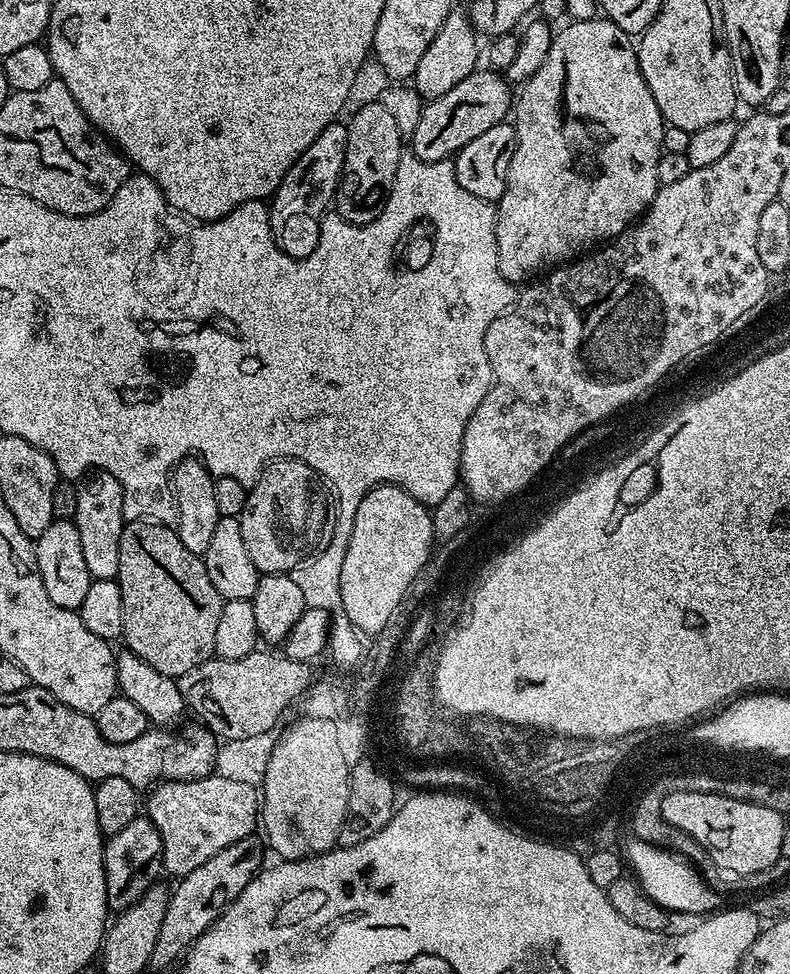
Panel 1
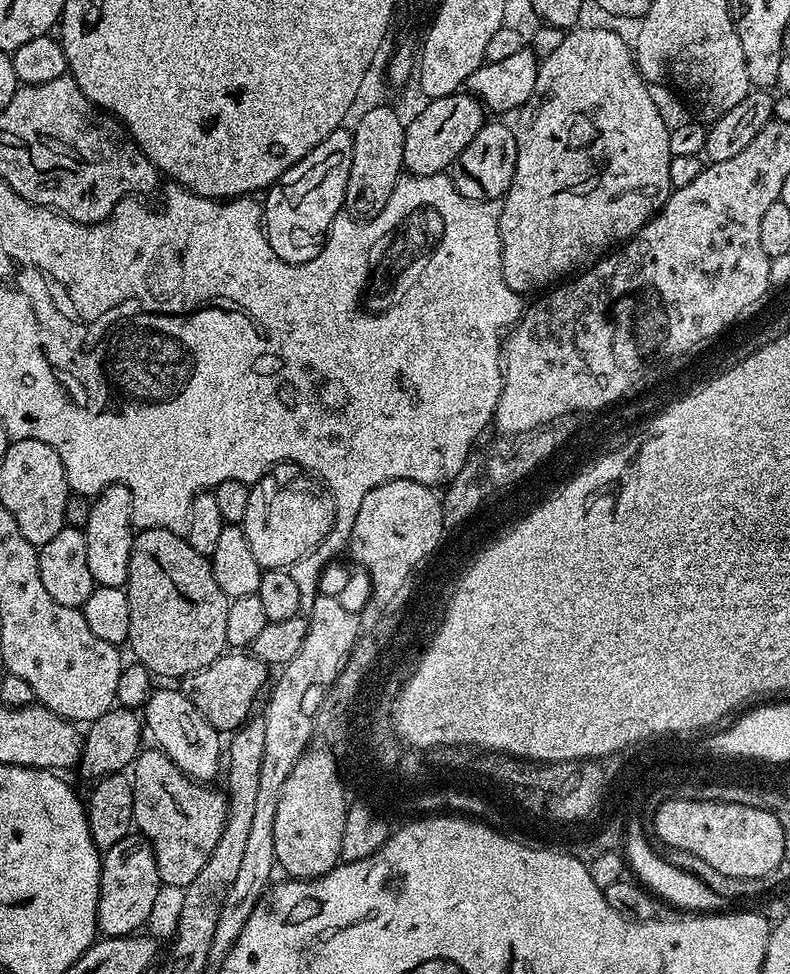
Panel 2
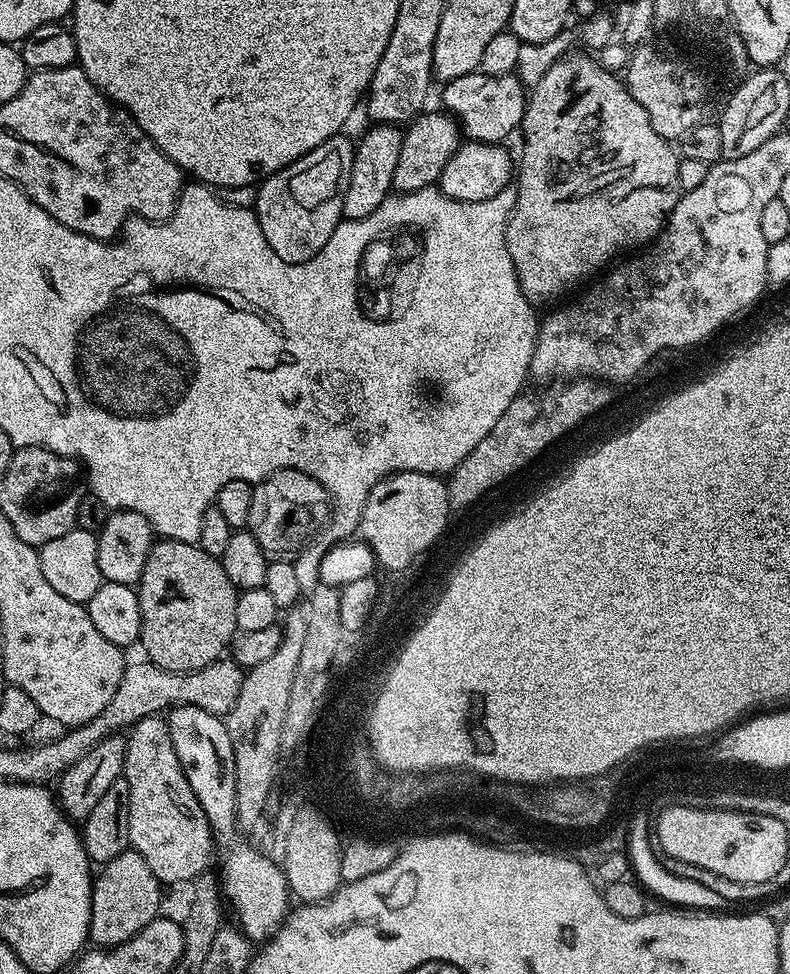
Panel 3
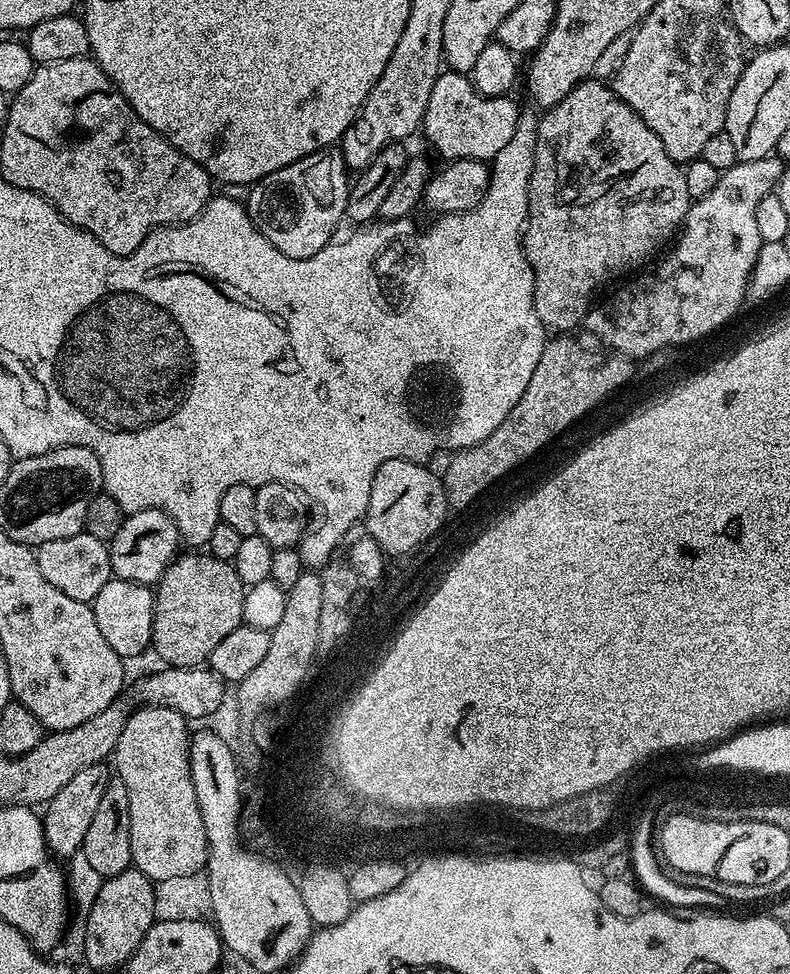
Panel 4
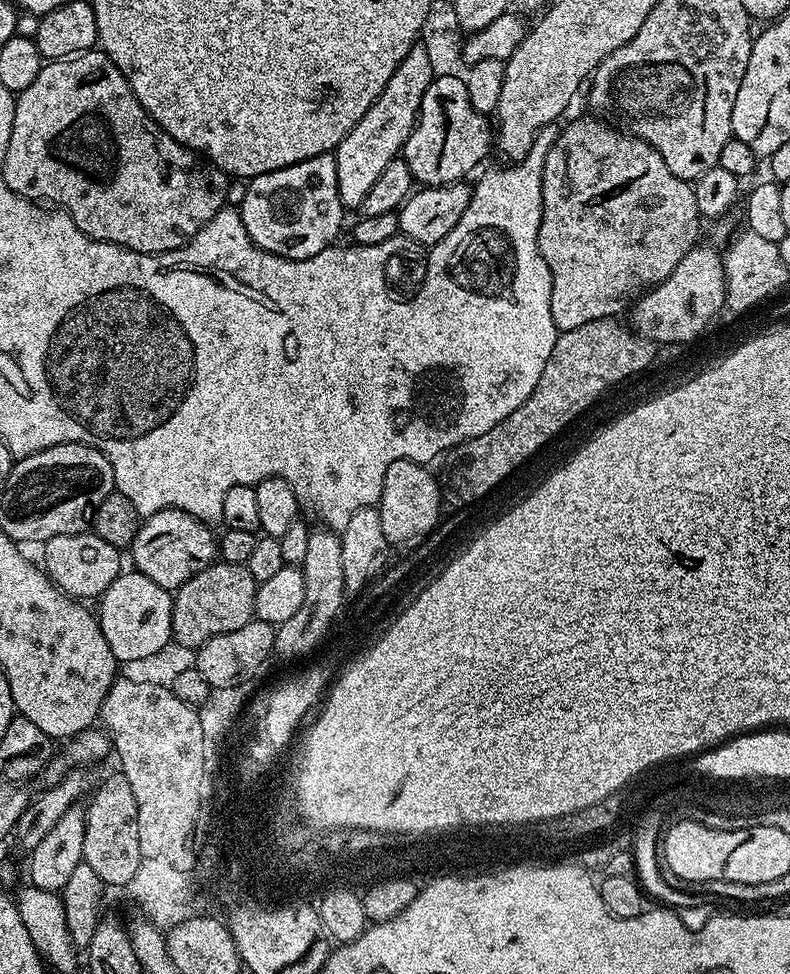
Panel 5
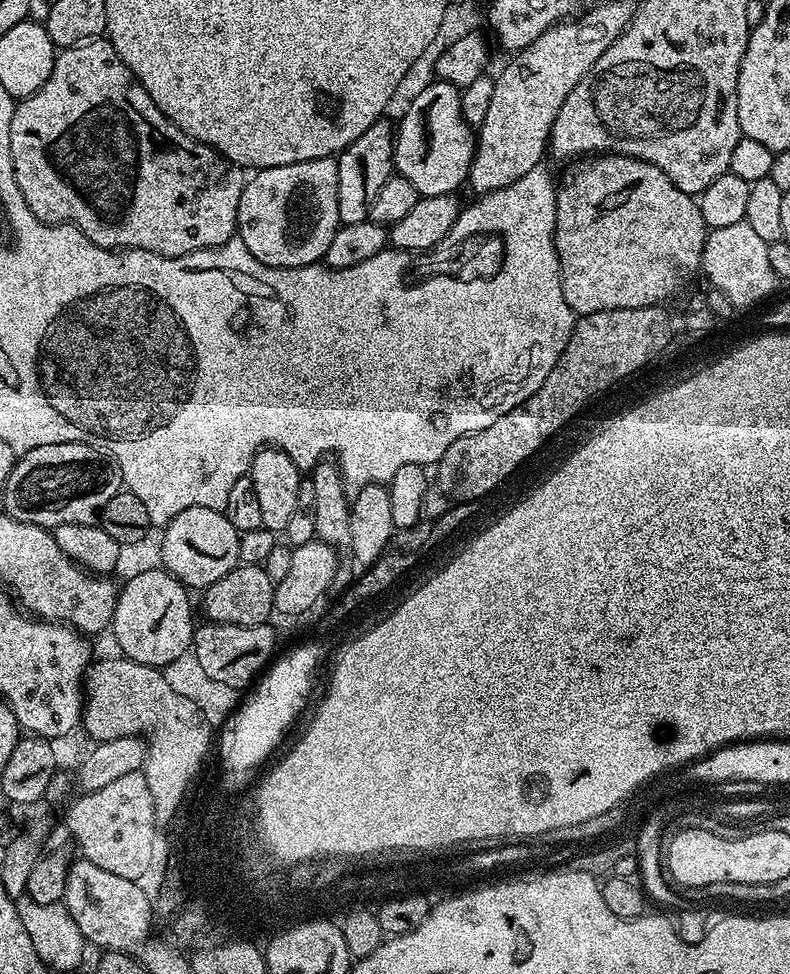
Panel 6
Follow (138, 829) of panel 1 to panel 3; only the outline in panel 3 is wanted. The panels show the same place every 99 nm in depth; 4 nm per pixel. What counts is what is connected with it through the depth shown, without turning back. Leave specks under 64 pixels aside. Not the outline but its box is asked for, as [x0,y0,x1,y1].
[88,850,162,948]

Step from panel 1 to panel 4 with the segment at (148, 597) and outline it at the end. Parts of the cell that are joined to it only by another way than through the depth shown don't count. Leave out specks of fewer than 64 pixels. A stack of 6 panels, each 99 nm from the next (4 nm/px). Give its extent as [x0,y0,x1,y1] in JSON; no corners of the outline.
[150,554,246,668]

